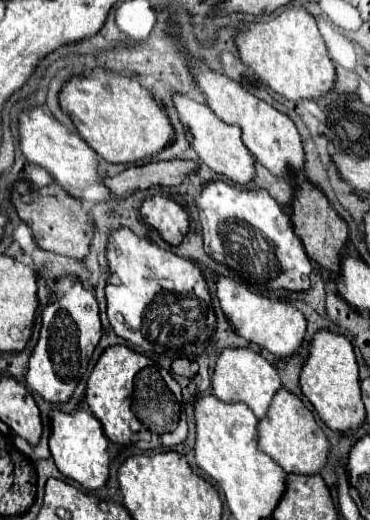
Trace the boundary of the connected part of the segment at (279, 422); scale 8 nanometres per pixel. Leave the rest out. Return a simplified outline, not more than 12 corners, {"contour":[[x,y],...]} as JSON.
{"contour":[[287,389],[259,421],[259,449],[285,473],[315,475],[331,445]]}

